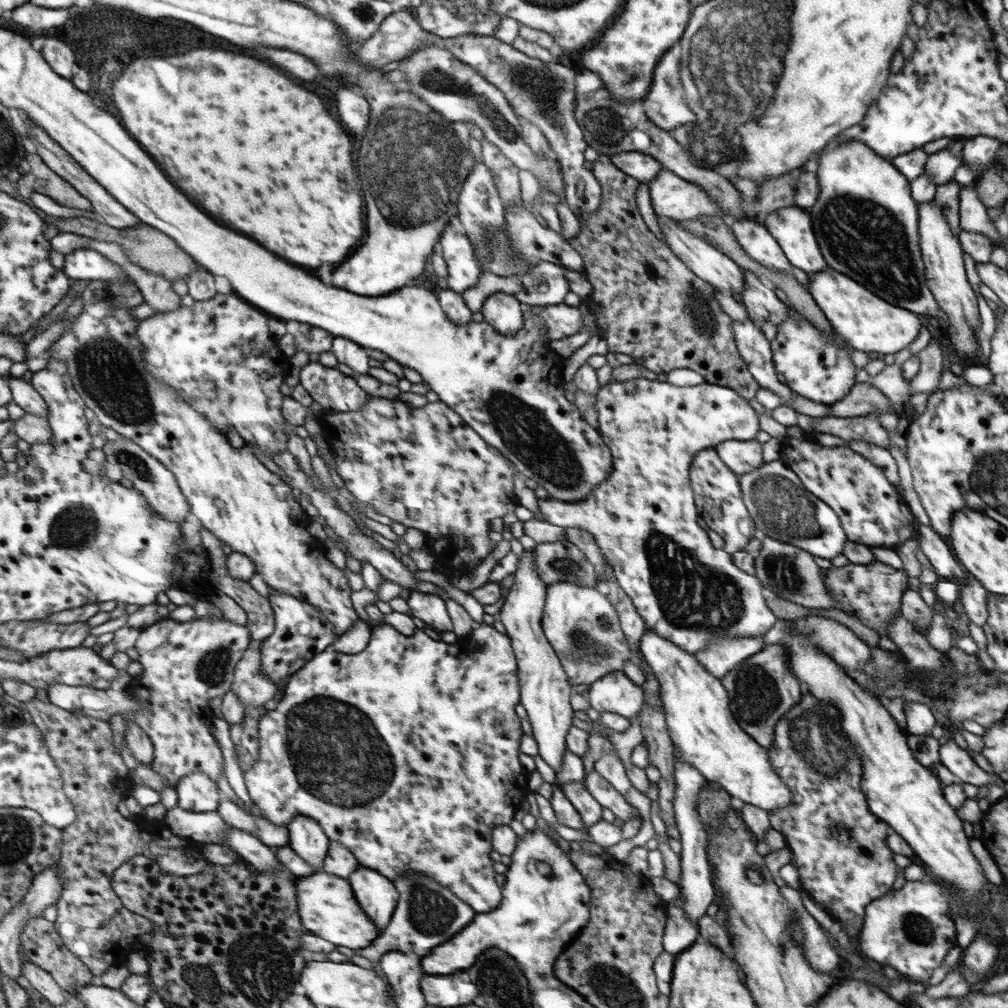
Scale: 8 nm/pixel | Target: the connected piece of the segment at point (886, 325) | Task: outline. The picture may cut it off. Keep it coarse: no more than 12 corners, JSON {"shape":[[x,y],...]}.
{"shape":[[836,270],[807,289],[852,350],[884,355],[918,338],[916,313]]}

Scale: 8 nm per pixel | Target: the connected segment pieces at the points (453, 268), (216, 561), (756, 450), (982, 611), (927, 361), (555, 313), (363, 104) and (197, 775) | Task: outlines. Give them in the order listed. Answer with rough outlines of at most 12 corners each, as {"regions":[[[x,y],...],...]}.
{"regions":[[[452,225],[439,242],[447,282],[461,291],[482,271],[467,235]],[[204,526],[204,550],[216,586],[249,616],[253,638],[269,639],[277,629],[270,597],[234,578],[226,544]],[[728,440],[718,456],[743,476],[764,464],[757,440]],[[972,574],[960,582],[960,602],[970,621],[988,620],[988,590]],[[936,340],[917,354],[918,375],[910,395],[936,390],[943,369],[941,344]],[[565,303],[539,308],[552,340],[582,328],[578,307]],[[340,89],[338,108],[348,130],[362,134],[371,112],[365,96]],[[205,772],[185,776],[178,806],[218,813],[224,795]]]}

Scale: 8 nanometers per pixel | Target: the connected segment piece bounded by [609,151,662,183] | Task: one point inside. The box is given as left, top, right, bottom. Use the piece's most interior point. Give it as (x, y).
(641, 166)

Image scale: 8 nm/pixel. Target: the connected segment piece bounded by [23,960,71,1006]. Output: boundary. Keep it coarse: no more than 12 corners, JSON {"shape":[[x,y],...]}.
{"shape":[[30,960],[23,974],[55,1006],[71,994],[45,968]]}

